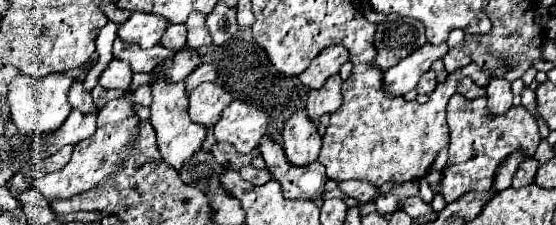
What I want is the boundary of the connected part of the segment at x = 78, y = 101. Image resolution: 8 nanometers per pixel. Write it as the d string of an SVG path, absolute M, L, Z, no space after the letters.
M74 82L72 88L70 88L68 100L70 100L70 106L76 108L76 110L80 110L82 114L94 114L94 110L98 110L96 104L92 102L92 96L90 96L88 92L76 88L76 82Z

